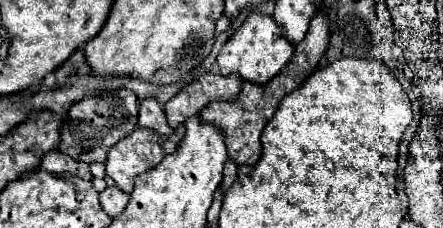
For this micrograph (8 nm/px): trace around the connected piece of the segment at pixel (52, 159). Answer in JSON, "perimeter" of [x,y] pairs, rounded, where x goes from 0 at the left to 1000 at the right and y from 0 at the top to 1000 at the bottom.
{"perimeter":[[[120,658],[111,675],[97,684],[93,702],[93,746],[106,746],[106,754],[120,754],[120,763],[138,763],[138,754],[156,754],[165,772],[178,772],[178,781],[192,781],[192,789],[205,789],[205,754],[201,754],[201,719],[192,711],[178,711],[169,693],[156,693],[151,675],[133,667],[133,658]]]}

